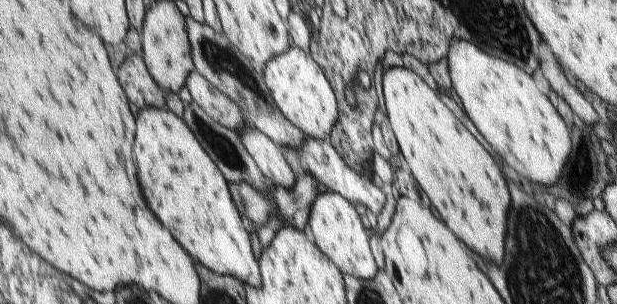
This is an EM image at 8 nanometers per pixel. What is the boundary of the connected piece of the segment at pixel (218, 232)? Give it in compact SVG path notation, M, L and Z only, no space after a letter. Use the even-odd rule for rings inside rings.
M144 108L137 110L139 113L139 182L143 182L143 194L147 194L147 204L155 214L159 214L159 220L167 224L171 234L191 250L191 258L195 262L202 262L203 266L215 272L215 274L229 275L237 278L247 287L259 288L261 286L261 274L259 264L253 256L251 242L247 228L241 220L241 214L235 208L233 196L229 192L229 186L221 174L221 170L209 154L201 148L189 126L177 114L167 108Z

